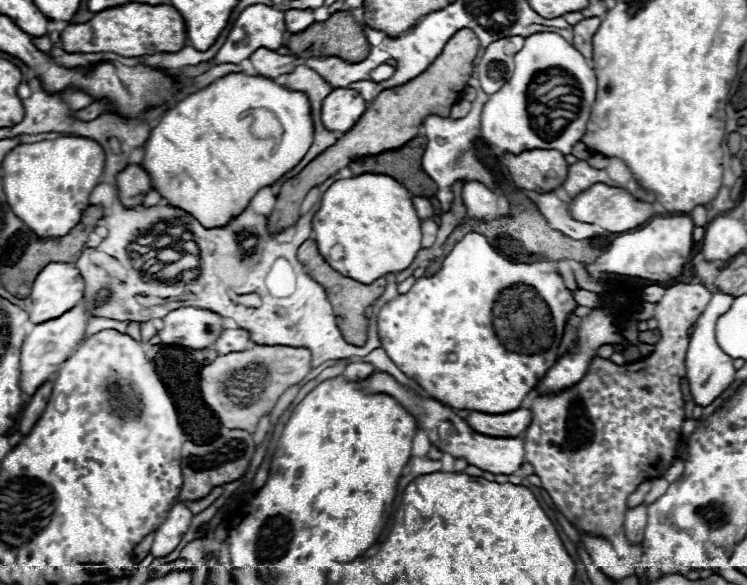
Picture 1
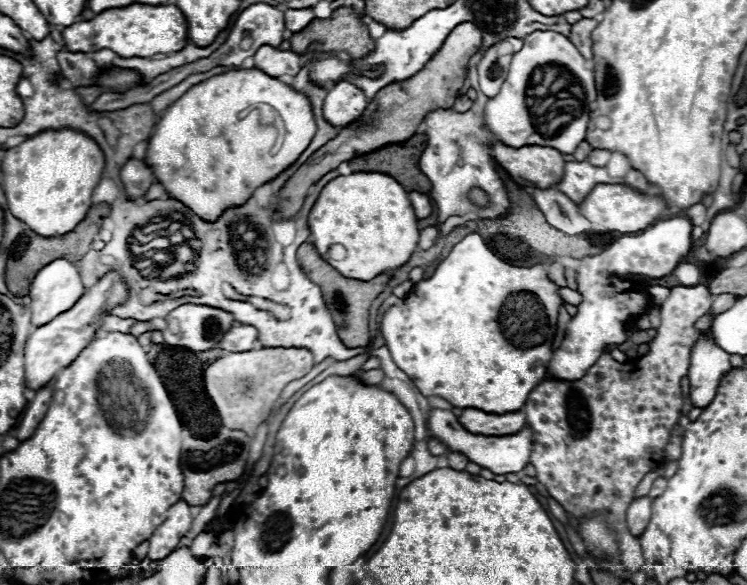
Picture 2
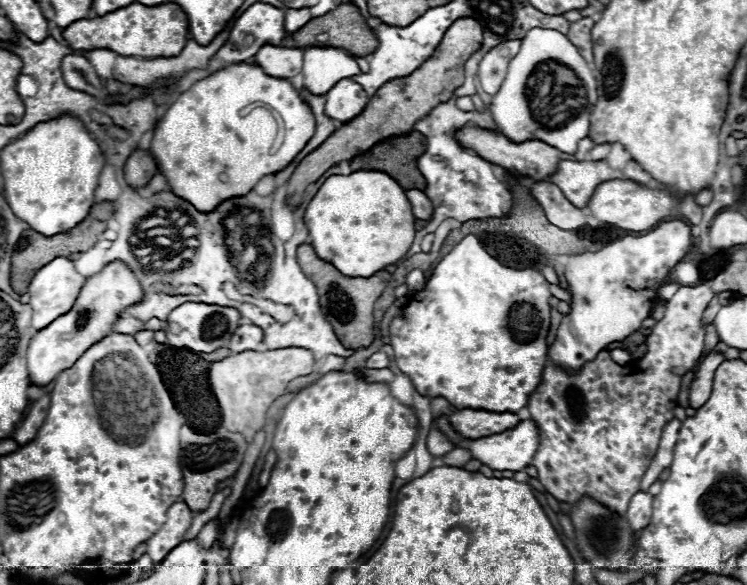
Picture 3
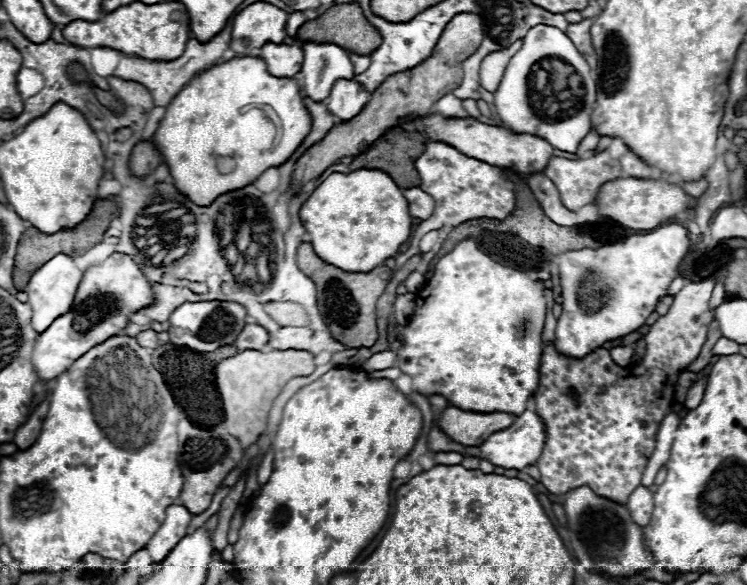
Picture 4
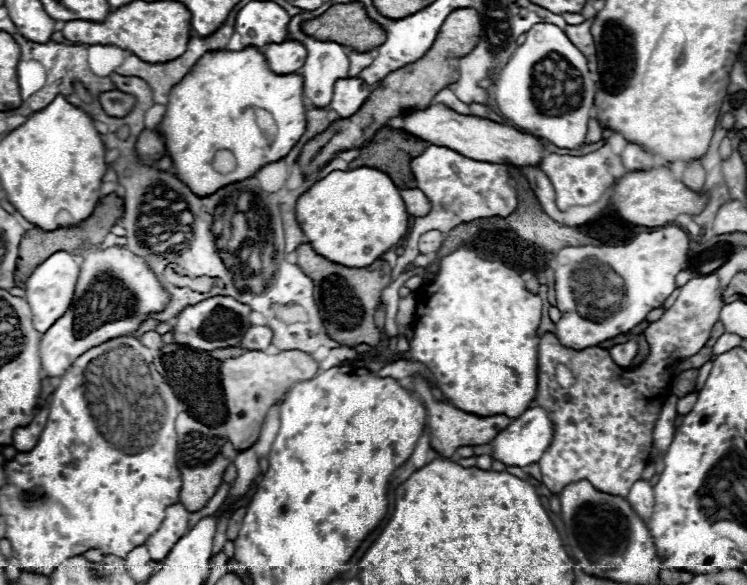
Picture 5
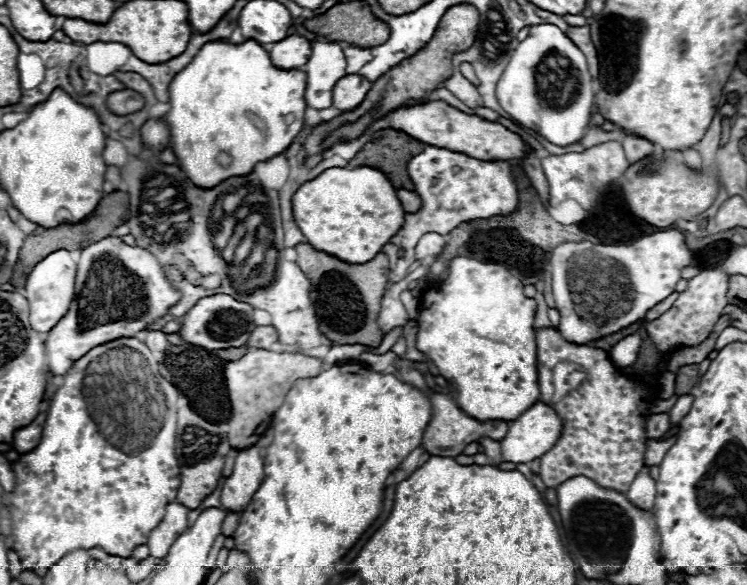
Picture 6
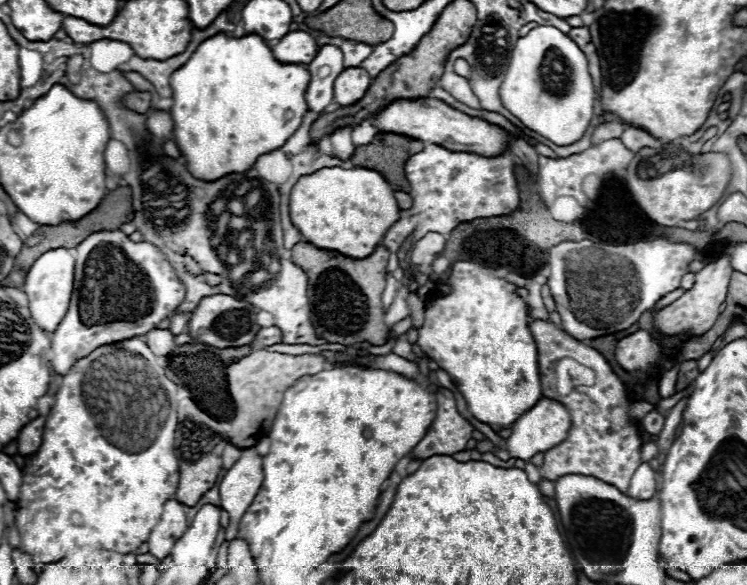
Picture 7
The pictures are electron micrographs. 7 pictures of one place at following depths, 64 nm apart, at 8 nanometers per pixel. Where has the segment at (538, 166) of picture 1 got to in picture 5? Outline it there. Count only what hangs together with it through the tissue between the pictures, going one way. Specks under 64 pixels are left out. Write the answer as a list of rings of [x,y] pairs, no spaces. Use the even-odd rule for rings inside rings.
[[[442,104],[430,106],[426,110],[416,110],[410,114],[404,114],[404,130],[430,142],[436,146],[450,146],[452,150],[458,150],[460,154],[466,154],[468,158],[480,160],[480,162],[494,162],[494,164],[512,164],[518,168],[524,166],[540,166],[544,158],[544,144],[540,138],[532,134],[522,134],[510,126],[496,124],[484,118],[476,116],[462,116],[454,110],[448,110]]]

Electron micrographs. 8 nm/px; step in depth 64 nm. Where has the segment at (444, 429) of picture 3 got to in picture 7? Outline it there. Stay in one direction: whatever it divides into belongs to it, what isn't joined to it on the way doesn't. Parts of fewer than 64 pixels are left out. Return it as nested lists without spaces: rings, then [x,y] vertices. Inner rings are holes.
[[[542,398],[536,406],[532,406],[528,412],[524,412],[512,426],[512,434],[506,438],[506,450],[510,458],[520,458],[520,460],[530,460],[538,452],[546,452],[554,448],[558,442],[562,442],[570,430],[570,416],[562,404],[556,400]]]

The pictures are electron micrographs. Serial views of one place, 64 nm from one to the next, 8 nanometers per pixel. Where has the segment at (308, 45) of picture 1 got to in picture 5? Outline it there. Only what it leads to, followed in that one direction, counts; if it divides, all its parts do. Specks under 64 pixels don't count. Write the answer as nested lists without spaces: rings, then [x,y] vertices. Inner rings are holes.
[[[360,2],[330,6],[322,16],[302,22],[302,32],[322,42],[338,42],[356,52],[368,52],[386,40],[386,32],[368,18]]]

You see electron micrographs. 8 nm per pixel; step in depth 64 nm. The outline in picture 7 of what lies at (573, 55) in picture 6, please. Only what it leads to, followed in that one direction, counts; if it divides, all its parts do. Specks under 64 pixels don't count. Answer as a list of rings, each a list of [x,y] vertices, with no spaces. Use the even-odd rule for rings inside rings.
[[[536,26],[516,42],[500,86],[500,98],[506,110],[526,128],[558,146],[572,144],[580,140],[590,126],[594,96],[588,60],[564,32],[554,26]]]

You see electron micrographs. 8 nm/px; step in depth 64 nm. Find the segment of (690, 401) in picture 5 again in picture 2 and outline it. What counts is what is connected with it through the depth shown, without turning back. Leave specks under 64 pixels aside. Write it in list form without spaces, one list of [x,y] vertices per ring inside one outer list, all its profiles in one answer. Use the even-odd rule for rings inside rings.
[[[712,328],[702,330],[690,354],[690,400],[698,408],[706,408],[720,386],[724,372],[730,372],[730,354],[726,354],[712,338]]]

